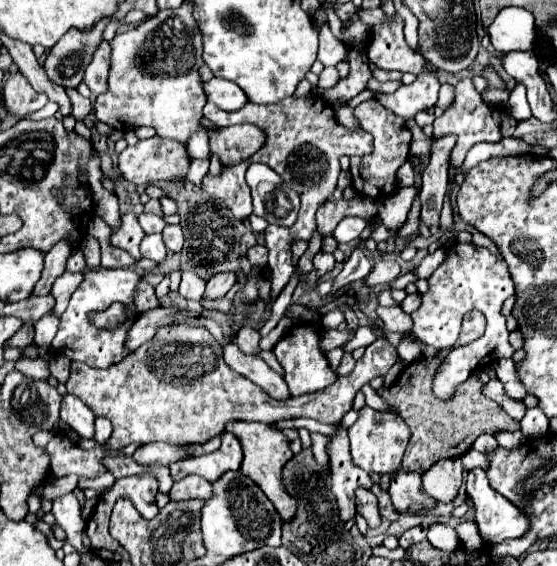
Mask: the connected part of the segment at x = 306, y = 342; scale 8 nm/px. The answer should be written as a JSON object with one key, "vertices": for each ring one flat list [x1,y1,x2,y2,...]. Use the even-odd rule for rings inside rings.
{"vertices":[[301,324,293,326,277,344,275,344,275,356,277,362,281,364,285,372,285,382,291,390,291,396,303,396,309,392,319,392,321,388,327,388,335,382,335,374,329,368,327,358,319,352,319,332,321,326,317,328,315,324]]}

